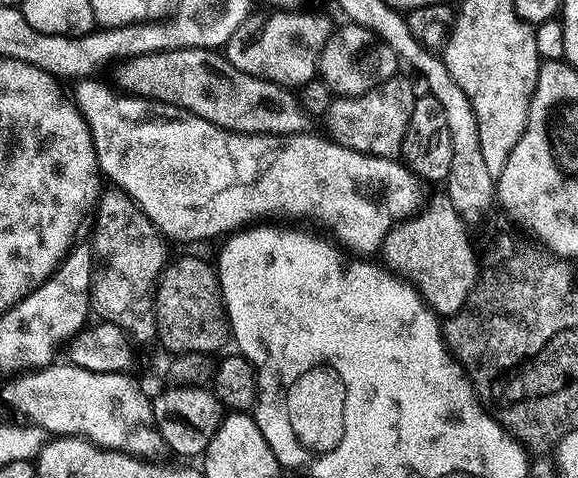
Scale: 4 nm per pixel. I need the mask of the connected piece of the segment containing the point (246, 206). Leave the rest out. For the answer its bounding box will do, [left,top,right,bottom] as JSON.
[73,76,425,256]

